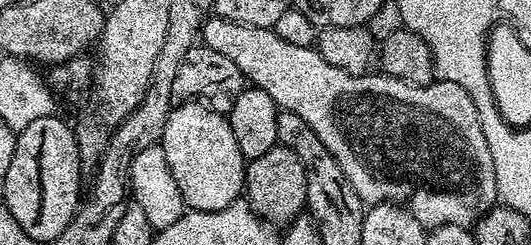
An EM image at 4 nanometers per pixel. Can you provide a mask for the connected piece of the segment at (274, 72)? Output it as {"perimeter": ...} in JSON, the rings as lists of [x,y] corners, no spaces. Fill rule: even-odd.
{"perimeter":[[[216,16],[205,19],[199,38],[207,48],[223,52],[223,56],[239,68],[246,80],[271,96],[278,108],[295,112],[295,116],[311,124],[311,132],[327,144],[327,152],[335,156],[339,168],[343,168],[351,188],[355,188],[362,203],[400,204],[426,228],[469,228],[498,205],[491,148],[487,144],[487,136],[483,136],[483,124],[479,120],[475,100],[459,84],[434,80],[428,86],[413,86],[399,76],[384,72],[348,74],[335,68],[335,64],[327,64],[313,46],[291,44],[274,30],[251,28]]]}

